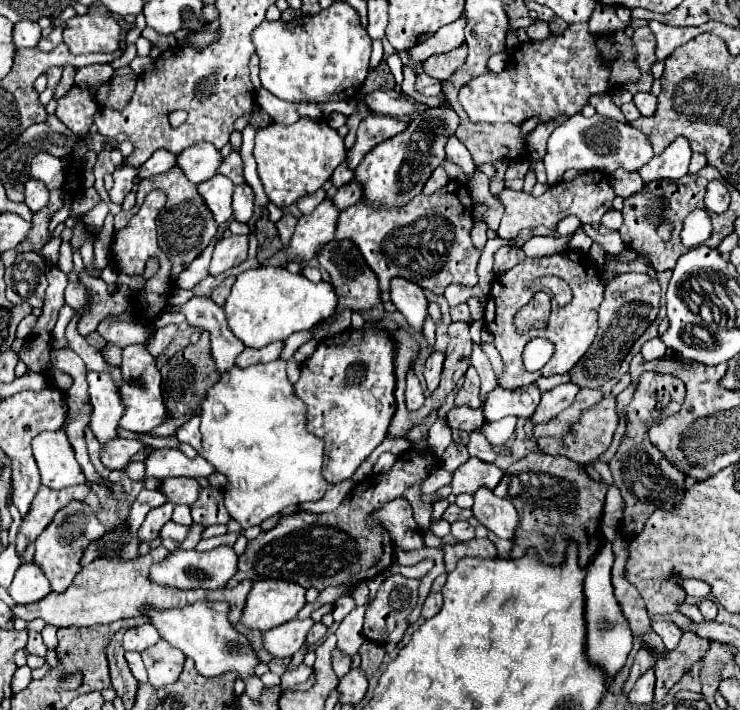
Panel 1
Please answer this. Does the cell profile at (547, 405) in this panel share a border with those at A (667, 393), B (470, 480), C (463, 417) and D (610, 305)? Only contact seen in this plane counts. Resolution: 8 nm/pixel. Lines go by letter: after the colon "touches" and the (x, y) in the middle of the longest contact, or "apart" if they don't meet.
A: apart
B: apart
C: apart
D: touches (576, 383)

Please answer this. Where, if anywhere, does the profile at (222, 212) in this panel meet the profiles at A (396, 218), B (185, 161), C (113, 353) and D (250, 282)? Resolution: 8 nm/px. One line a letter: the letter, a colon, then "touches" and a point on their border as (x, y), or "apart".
A: apart
B: touches (206, 179)
C: apart
D: apart

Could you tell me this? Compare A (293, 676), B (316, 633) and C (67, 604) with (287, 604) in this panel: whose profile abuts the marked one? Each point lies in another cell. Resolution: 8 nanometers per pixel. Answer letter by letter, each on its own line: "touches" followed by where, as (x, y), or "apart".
A: apart
B: apart
C: touches (245, 600)

